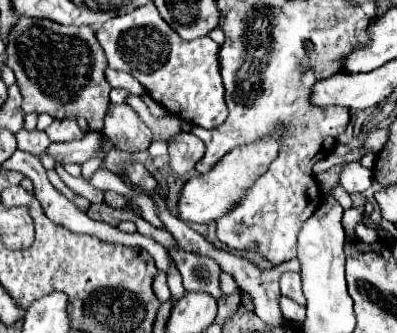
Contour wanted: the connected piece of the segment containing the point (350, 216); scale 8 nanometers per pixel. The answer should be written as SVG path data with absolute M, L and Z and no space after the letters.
M346 210L344 212L344 218L342 218L342 226L344 226L344 232L346 232L346 240L352 240L354 238L354 226L360 222L362 218L362 210Z

